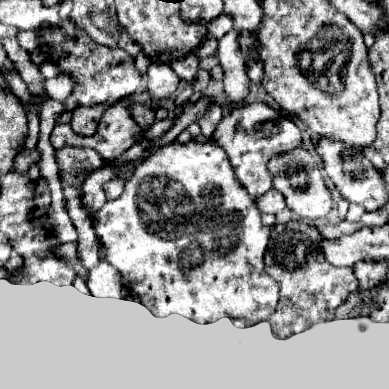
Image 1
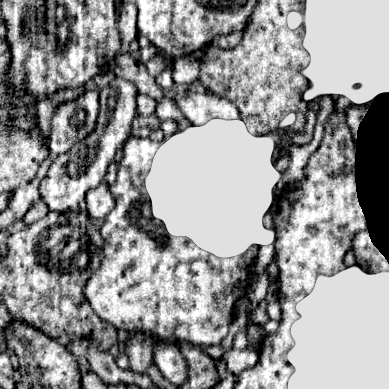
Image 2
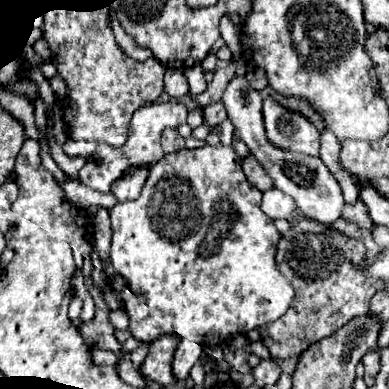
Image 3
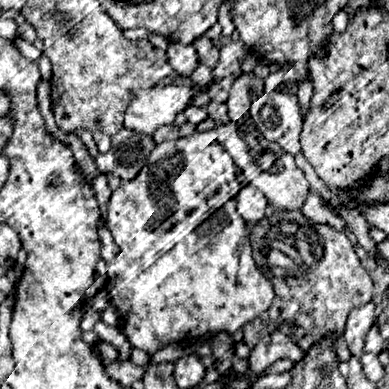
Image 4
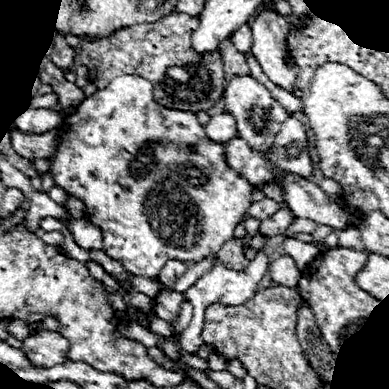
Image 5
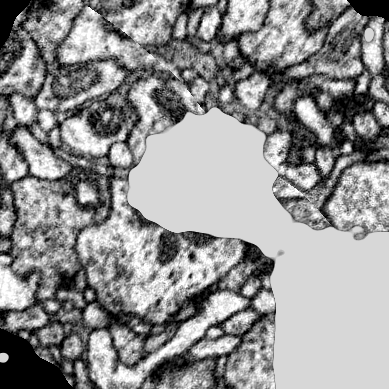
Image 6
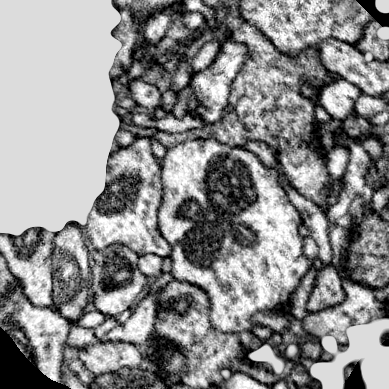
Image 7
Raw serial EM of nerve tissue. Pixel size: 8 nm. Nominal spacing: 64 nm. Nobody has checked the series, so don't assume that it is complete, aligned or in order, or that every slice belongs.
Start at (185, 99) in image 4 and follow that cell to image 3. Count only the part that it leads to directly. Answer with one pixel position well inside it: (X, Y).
(146, 127)

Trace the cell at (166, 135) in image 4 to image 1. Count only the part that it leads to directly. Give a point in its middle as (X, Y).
(143, 116)

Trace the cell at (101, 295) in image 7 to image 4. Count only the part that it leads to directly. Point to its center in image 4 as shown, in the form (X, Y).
(265, 166)

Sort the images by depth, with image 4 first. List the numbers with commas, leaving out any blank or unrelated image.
4, 2, 3, 5, 1, 6, 7

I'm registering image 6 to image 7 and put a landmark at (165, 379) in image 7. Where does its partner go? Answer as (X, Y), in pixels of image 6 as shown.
(9, 208)

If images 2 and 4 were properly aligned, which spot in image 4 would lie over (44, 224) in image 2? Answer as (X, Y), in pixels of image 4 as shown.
(310, 227)

